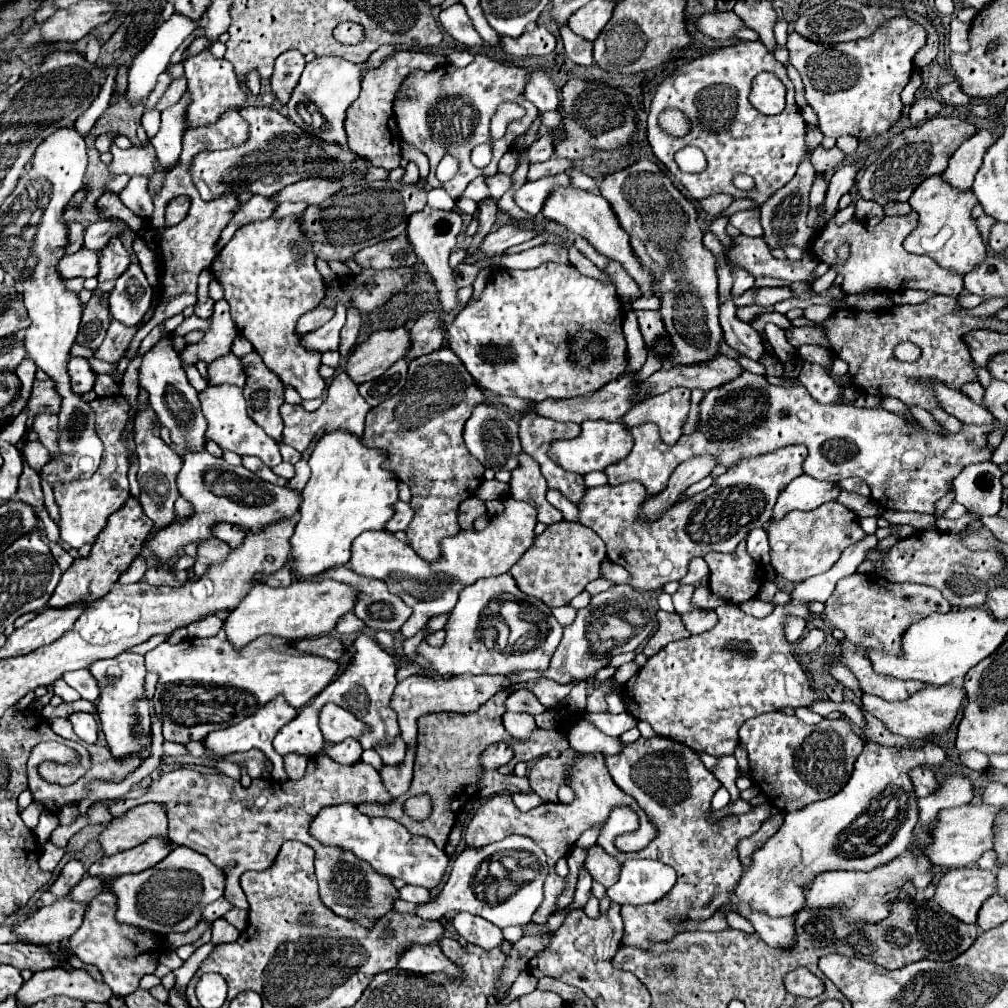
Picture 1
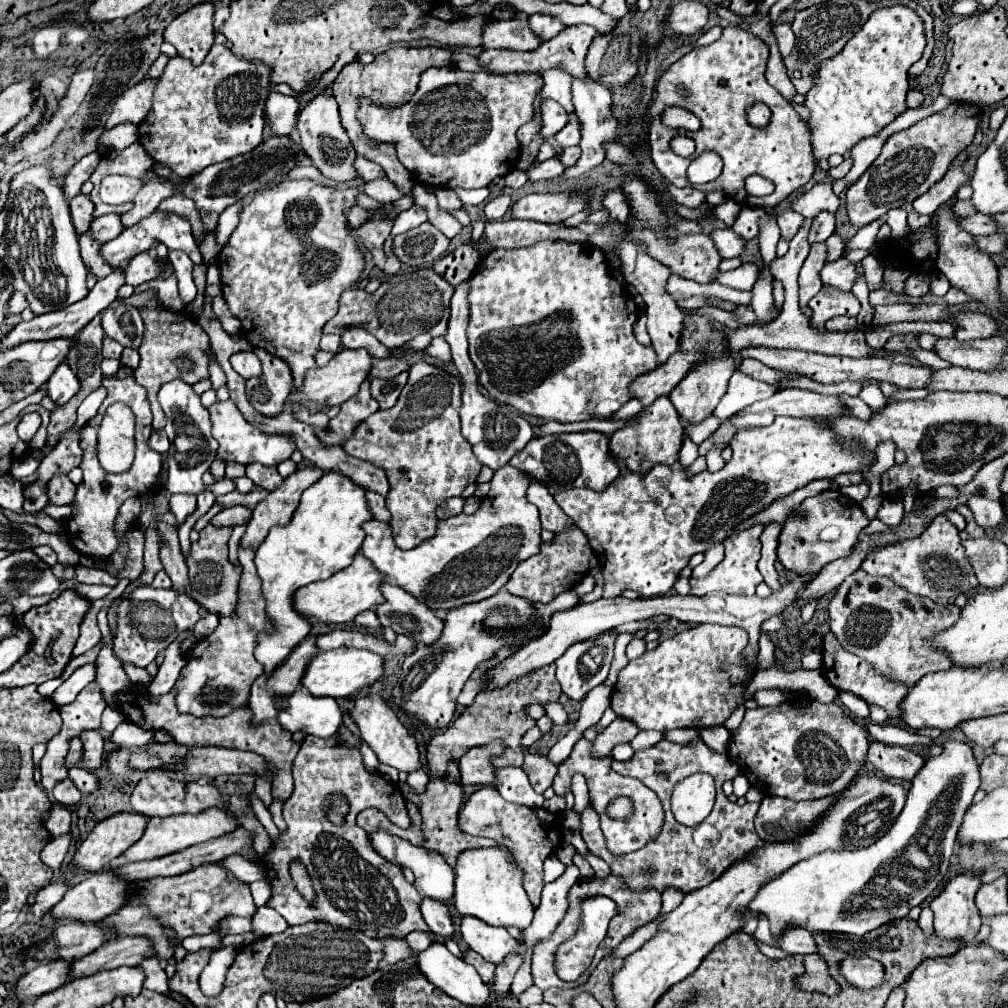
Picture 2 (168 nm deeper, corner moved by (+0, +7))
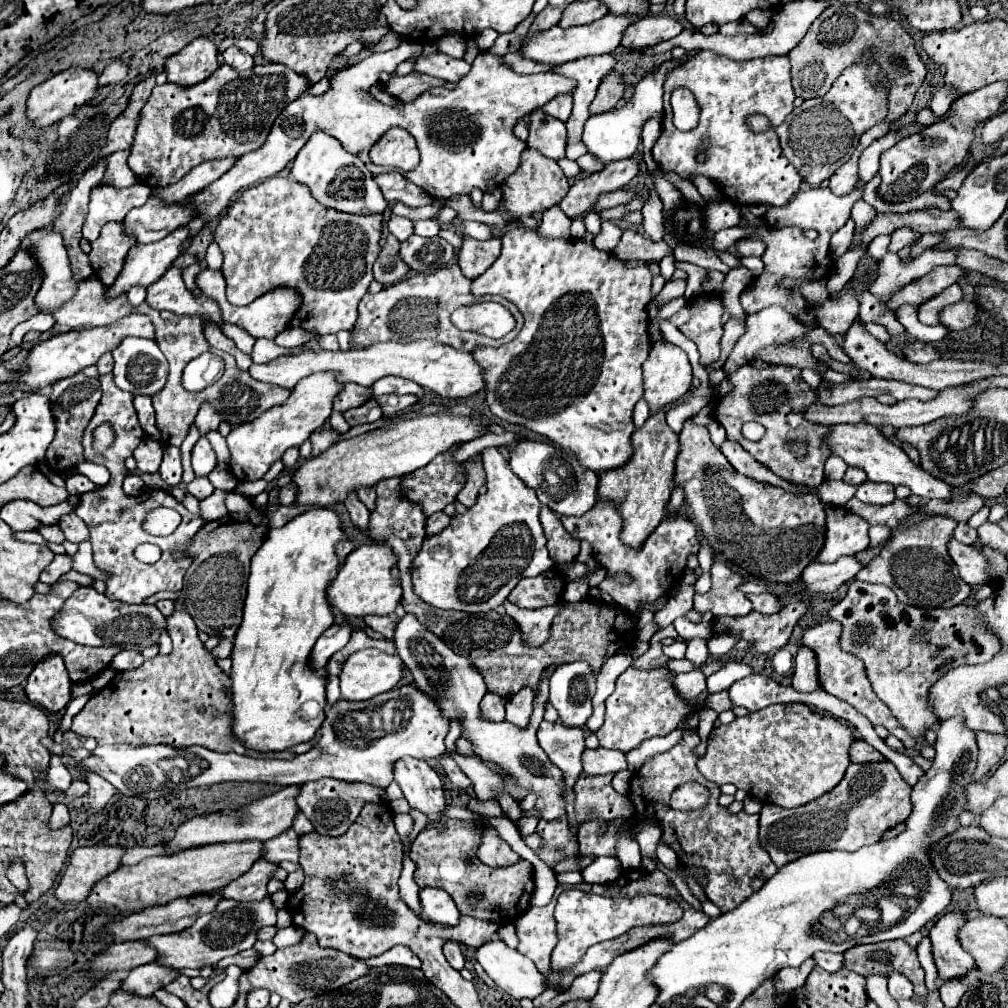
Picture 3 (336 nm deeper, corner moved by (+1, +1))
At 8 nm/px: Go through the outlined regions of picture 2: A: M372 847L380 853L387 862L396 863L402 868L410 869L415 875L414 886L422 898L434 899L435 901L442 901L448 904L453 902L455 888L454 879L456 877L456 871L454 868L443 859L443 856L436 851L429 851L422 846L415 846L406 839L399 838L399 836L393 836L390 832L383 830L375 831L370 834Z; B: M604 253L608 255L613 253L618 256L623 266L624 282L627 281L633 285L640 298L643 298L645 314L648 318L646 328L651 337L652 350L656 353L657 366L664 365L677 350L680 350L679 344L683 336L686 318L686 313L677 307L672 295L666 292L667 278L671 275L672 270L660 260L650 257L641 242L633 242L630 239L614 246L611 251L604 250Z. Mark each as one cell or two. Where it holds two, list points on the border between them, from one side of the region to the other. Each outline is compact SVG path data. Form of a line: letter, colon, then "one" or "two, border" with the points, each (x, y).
A: one
B: one

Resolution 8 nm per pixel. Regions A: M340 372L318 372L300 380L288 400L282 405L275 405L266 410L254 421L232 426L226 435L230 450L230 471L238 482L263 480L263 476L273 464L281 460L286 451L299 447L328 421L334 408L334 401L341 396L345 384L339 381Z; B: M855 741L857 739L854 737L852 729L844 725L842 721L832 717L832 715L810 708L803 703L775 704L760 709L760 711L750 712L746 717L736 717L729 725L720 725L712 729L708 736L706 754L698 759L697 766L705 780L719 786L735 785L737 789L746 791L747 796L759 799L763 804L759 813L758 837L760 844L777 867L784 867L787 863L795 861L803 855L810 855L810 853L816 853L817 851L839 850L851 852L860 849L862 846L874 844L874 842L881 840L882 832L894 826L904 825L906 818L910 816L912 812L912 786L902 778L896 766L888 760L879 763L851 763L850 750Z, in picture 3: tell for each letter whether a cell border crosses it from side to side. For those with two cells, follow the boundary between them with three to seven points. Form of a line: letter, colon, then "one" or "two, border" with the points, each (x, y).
A: one
B: two, border (851, 763), (835, 787), (806, 804), (794, 807), (774, 803), (763, 804)

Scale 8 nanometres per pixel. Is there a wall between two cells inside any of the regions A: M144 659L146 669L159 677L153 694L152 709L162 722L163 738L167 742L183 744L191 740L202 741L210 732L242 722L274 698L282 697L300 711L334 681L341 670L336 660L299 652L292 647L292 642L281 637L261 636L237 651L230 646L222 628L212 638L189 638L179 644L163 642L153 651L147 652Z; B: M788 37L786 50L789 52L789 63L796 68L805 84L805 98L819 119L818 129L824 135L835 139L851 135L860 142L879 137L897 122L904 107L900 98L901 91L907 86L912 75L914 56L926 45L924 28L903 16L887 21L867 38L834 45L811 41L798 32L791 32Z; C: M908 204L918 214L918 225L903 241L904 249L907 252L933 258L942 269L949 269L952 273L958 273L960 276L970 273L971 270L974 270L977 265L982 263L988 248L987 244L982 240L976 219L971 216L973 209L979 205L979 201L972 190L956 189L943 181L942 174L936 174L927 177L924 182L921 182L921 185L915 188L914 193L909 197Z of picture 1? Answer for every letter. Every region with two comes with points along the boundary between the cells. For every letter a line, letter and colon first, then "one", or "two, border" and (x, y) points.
A: one
B: one
C: one

